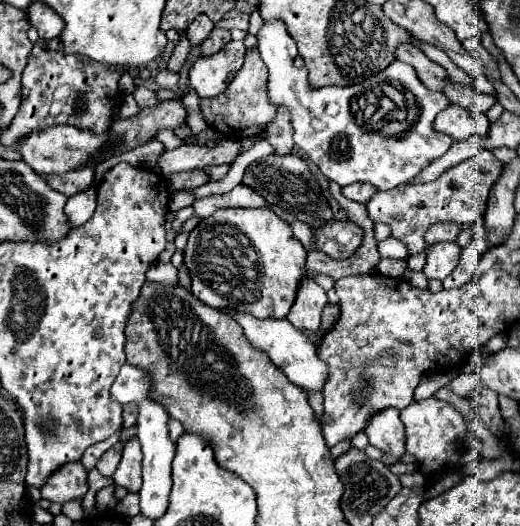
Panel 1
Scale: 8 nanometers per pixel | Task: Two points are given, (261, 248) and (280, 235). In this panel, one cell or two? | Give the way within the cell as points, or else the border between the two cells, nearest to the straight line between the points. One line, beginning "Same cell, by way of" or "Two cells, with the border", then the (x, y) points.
Same cell, by way of (270, 241)

